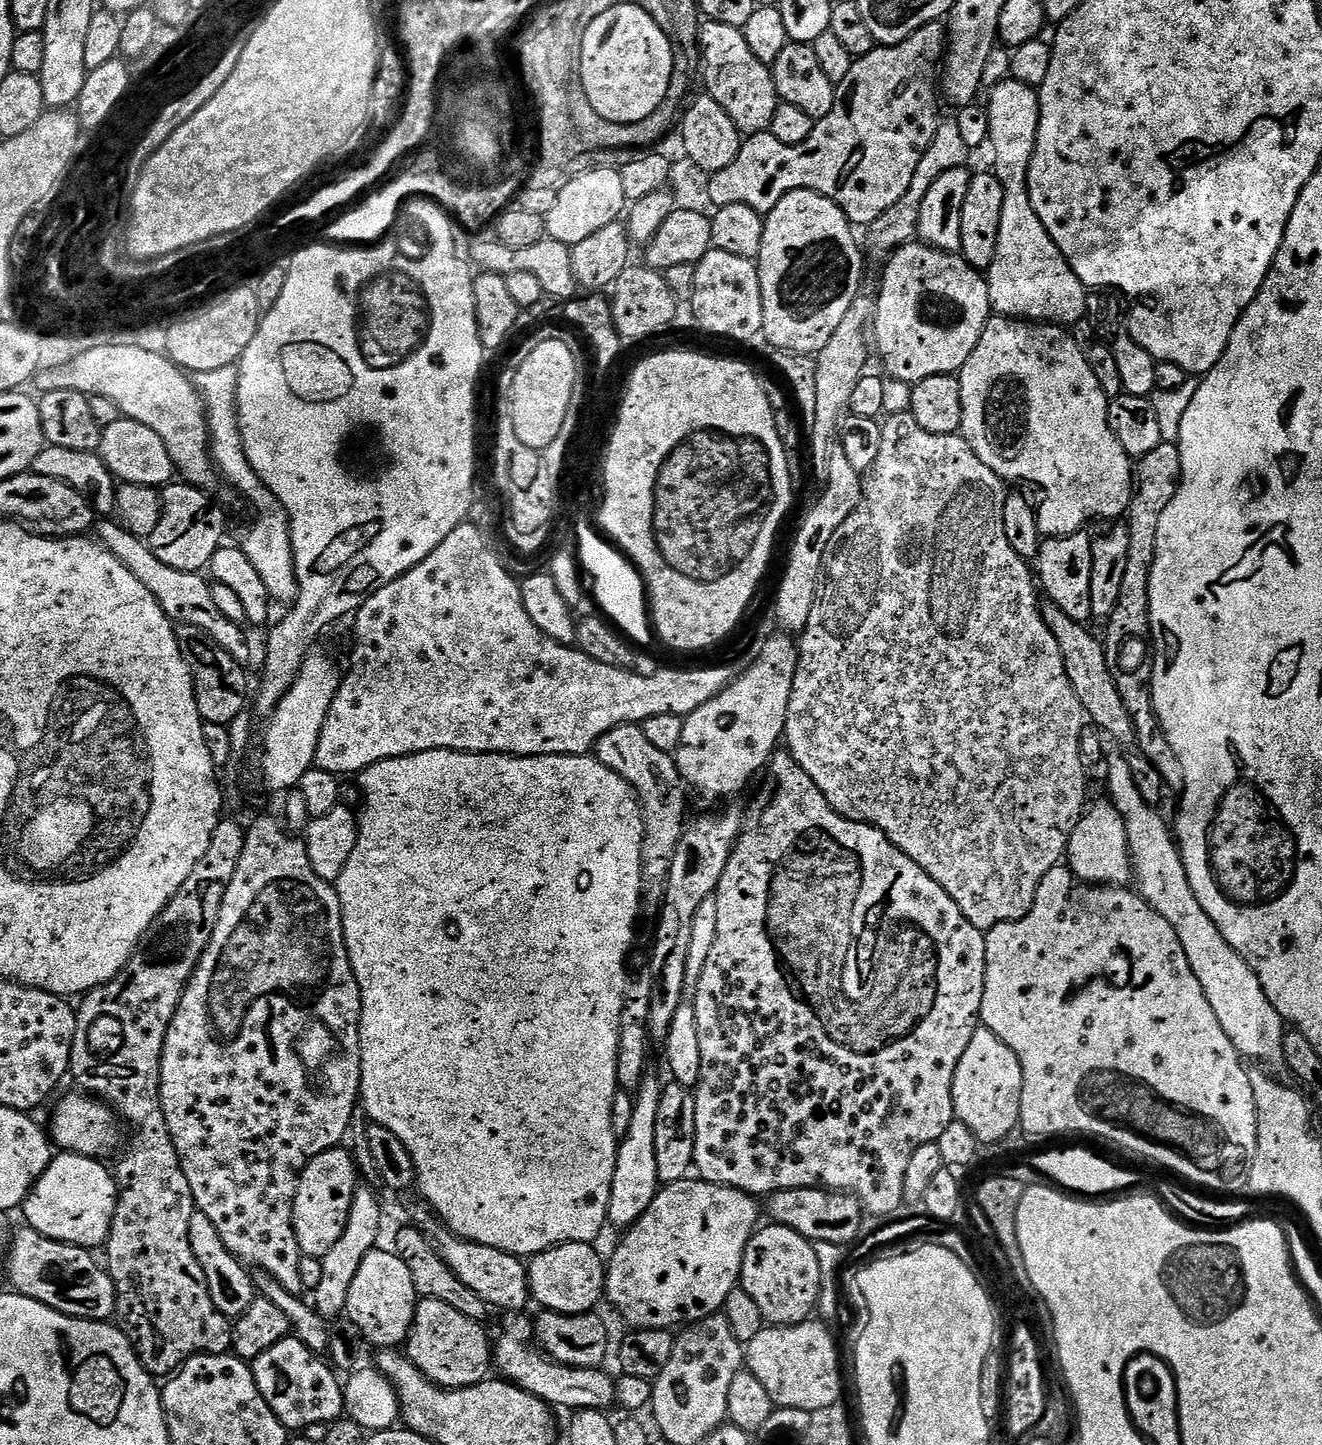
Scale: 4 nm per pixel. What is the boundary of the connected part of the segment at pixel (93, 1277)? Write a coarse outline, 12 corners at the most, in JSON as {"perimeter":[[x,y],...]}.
{"perimeter":[[21,1226],[11,1291],[111,1321],[116,1291],[93,1253]]}

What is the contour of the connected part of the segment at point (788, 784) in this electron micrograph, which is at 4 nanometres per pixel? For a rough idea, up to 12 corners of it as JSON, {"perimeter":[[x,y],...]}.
{"perimeter":[[786,750],[694,982],[699,1179],[905,1207],[985,933]]}

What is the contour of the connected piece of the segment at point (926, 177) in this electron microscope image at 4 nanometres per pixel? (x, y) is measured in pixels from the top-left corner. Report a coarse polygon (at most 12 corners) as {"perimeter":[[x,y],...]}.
{"perimeter":[[955,118],[941,119],[910,190],[867,229],[867,251],[887,258],[913,243],[922,201],[970,149]]}

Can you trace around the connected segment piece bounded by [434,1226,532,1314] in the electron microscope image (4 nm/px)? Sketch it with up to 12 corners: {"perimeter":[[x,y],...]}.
{"perimeter":[[437,1227],[446,1266],[489,1309],[524,1312],[525,1261]]}

